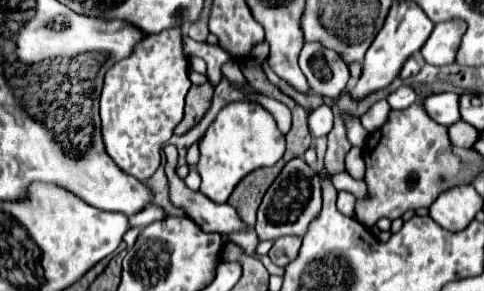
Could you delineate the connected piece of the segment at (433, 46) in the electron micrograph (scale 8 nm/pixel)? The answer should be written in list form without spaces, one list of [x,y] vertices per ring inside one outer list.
[[[450,19],[434,25],[432,35],[420,49],[426,63],[430,65],[450,65],[454,63],[460,39],[466,33],[466,23],[462,19]]]

